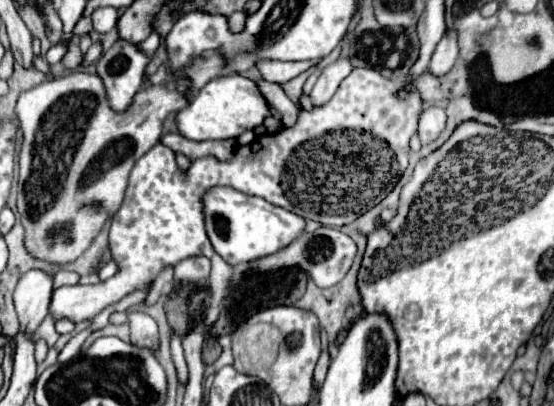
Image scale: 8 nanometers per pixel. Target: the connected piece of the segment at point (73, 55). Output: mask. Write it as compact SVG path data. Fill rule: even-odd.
M65 43L67 47L69 47L69 51L67 51L67 57L63 57L63 65L67 67L67 69L77 69L79 65L81 65L81 61L83 61L83 53L79 51L79 47L75 45L75 43Z

